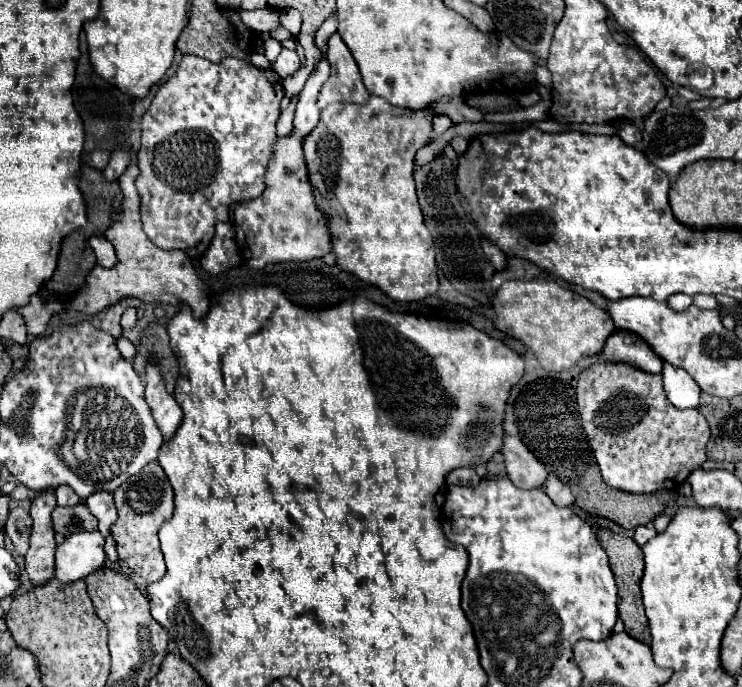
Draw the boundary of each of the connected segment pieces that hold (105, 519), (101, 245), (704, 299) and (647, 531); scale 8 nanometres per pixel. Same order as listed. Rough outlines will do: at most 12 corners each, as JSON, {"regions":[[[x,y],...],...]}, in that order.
{"regions":[[[96,492],[86,506],[96,516],[100,532],[108,536],[116,520],[110,492]],[[90,238],[96,264],[116,266],[116,252],[106,238]],[[708,294],[692,296],[698,308],[718,308],[716,298]],[[638,526],[634,530],[634,540],[644,546],[656,536],[652,526]]]}

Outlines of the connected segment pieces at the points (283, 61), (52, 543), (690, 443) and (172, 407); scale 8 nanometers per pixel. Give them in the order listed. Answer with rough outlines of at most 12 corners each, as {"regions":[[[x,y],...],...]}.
{"regions":[[[282,48],[272,64],[280,78],[300,70],[300,58],[294,50]],[[54,490],[32,500],[26,572],[32,586],[54,576]],[[596,362],[578,414],[610,488],[678,488],[710,428],[662,376]],[[148,360],[144,398],[164,440],[180,426],[182,408],[166,392],[158,360]]]}

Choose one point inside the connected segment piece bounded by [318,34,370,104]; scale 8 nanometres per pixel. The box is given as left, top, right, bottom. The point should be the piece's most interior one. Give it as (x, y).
(345, 85)

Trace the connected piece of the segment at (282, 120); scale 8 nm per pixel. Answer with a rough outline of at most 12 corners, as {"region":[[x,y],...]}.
{"region":[[298,96],[278,118],[278,136],[290,136]]}

